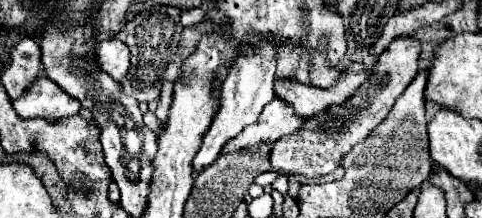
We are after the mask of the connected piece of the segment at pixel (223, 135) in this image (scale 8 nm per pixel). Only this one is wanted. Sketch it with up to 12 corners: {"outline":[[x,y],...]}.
{"outline":[[266,41],[240,49],[192,161],[200,173],[274,95]]}

